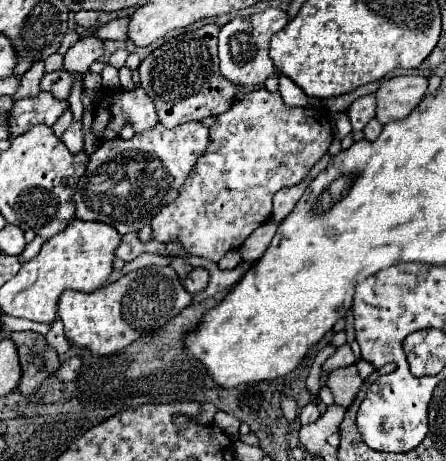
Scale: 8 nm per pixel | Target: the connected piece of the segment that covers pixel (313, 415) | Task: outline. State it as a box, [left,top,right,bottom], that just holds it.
[298,402,320,426]

